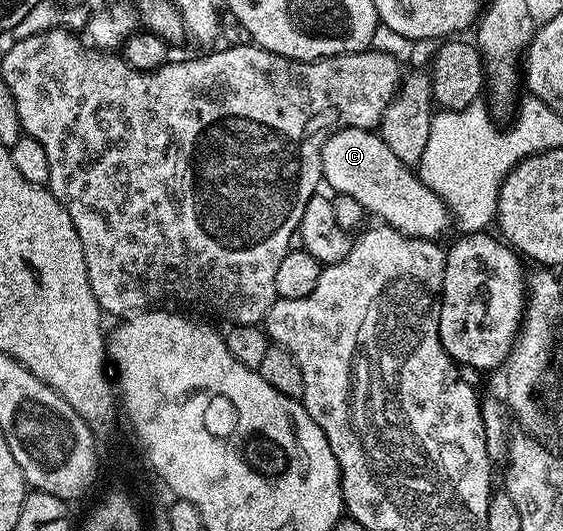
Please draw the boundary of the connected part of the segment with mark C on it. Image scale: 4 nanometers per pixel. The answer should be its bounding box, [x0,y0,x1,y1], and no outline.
[321,128,451,240]

